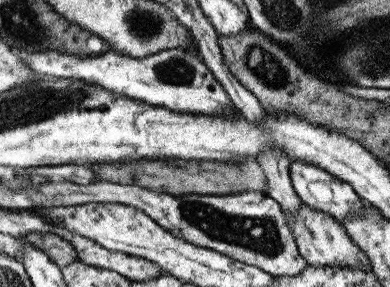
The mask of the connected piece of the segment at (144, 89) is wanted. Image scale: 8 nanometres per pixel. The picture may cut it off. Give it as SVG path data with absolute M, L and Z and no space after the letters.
M184 48L163 50L144 58L127 57L114 52L114 50L98 56L74 56L73 54L62 54L57 50L43 50L42 52L16 50L16 52L25 60L26 64L31 68L30 70L40 77L85 81L134 100L161 106L174 112L208 114L209 116L221 116L221 114L233 116L233 112L235 112L233 102L224 87L215 80L212 71L205 65L205 62L198 55L190 53Z

